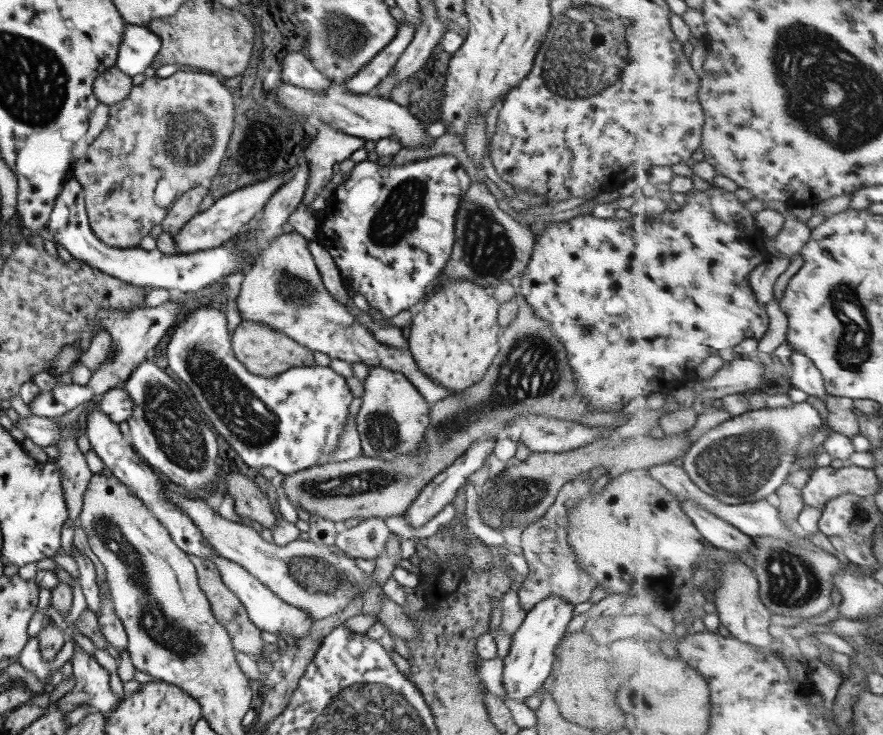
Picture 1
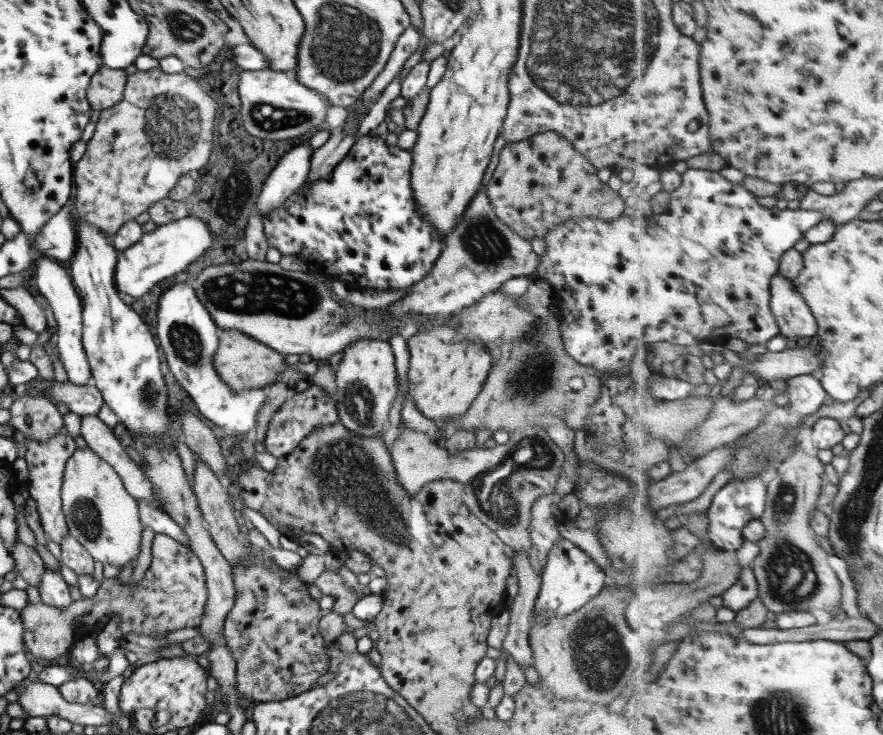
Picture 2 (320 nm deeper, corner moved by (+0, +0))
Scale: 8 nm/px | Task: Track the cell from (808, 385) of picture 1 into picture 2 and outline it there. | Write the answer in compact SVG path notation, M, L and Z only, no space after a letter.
M781 273L774 276L770 302L785 338L810 338L818 335L818 320L793 280Z

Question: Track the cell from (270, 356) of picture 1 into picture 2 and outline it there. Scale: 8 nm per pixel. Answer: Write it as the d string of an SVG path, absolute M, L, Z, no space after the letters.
M223 330L218 334L219 344L213 356L213 369L219 377L219 381L225 383L234 392L249 390L251 388L263 388L275 380L277 374L289 368L284 363L283 355L265 347L265 345L247 337L237 330Z

